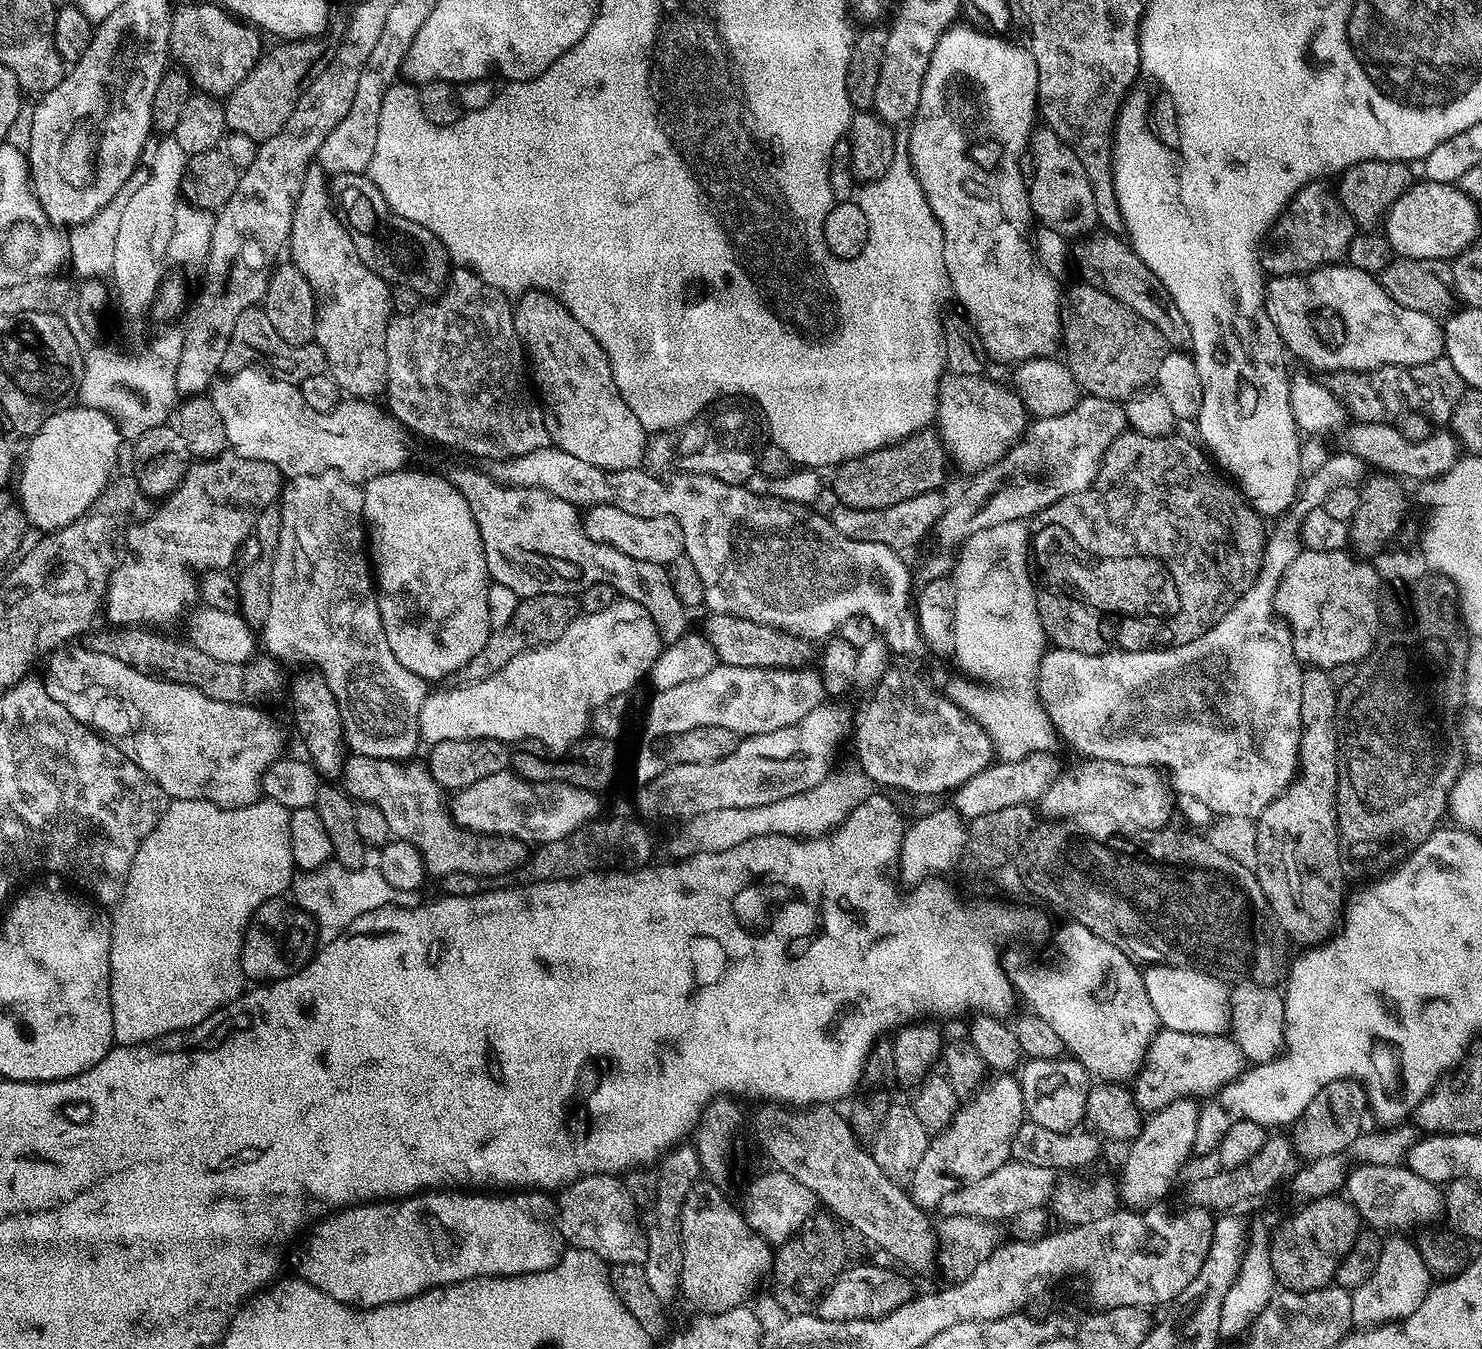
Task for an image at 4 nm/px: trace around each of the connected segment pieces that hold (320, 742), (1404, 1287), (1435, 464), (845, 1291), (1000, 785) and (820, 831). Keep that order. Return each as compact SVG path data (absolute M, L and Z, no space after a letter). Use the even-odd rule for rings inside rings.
M319 671L304 672L301 676L291 677L290 696L292 692L292 716L296 719L296 728L304 739L307 759L321 777L328 782L336 782L343 777L346 761L346 743L344 727L340 716L340 707L336 693L328 684L328 679Z
M1400 1234L1389 1235L1380 1246L1378 1266L1362 1282L1362 1286L1351 1289L1352 1293L1352 1323L1357 1329L1367 1330L1378 1328L1382 1324L1403 1322L1418 1306L1422 1306L1422 1298L1426 1298L1429 1288L1434 1283L1434 1277L1426 1268L1417 1245L1411 1240L1403 1240Z
M1352 422L1347 425L1347 428L1347 451L1362 458L1364 463L1373 469L1397 478L1409 476L1410 479L1416 480L1415 482L1435 479L1450 466L1454 466L1458 459L1458 445L1455 437L1446 430L1433 431L1424 441L1410 442L1406 438L1402 438L1399 427L1393 426L1391 423L1361 424Z
M856 1264L845 1267L844 1271L828 1287L820 1298L818 1315L823 1320L881 1320L894 1310L903 1308L913 1299L912 1284L907 1275L899 1276L888 1268L876 1264Z
M1039 751L1032 752L1021 760L1006 760L989 764L988 767L981 770L978 774L974 774L974 778L970 778L965 784L955 789L955 809L966 821L971 822L982 814L991 814L993 810L1003 810L1005 806L1018 806L1019 804L1035 805L1046 794L1047 788L1057 780L1057 777L1062 772L1060 760L1054 755L1051 751Z
M834 772L818 786L811 787L802 794L794 794L767 805L768 824L772 824L772 828L780 828L780 824L784 824L784 836L807 838L825 835L844 821L858 805L871 799L874 794L872 791L874 785L864 773L857 773L856 777L849 780L846 775Z

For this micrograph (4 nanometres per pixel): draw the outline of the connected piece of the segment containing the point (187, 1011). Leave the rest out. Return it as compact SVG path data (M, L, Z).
M261 798L256 803L245 808L220 808L210 801L202 800L173 800L169 799L164 806L162 818L158 818L158 826L146 834L146 838L138 846L138 854L134 854L134 862L130 862L130 874L124 883L124 893L119 904L115 905L114 915L112 916L112 945L110 946L110 1006L112 1007L112 1034L117 1045L122 1044L149 1044L152 1040L162 1038L171 1032L186 1032L188 1029L198 1026L208 1016L212 1016L220 1008L228 1004L233 1004L239 996L243 996L246 991L246 977L240 965L240 955L244 945L244 932L248 928L248 923L252 921L252 915L261 908L267 900L275 900L283 897L291 889L294 877L294 865L292 862L292 851L290 850L290 809L282 806L278 802Z

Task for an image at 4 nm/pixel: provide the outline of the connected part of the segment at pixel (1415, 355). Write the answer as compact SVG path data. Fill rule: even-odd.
M1347 262L1325 264L1323 268L1316 268L1312 272L1302 272L1298 276L1272 276L1266 284L1264 305L1268 307L1270 318L1278 330L1280 339L1284 342L1285 349L1289 353L1294 352L1296 355L1301 356L1302 359L1312 362L1318 368L1326 368L1326 372L1330 374L1341 371L1365 372L1370 368L1381 368L1383 364L1425 364L1445 355L1444 329L1437 317L1430 314L1422 314L1422 310L1410 310L1406 306L1394 302L1394 298L1390 298L1390 294L1386 294L1386 290L1373 273L1353 268Z

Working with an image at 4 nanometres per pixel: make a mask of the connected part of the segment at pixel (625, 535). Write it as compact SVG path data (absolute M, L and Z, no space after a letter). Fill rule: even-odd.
M595 504L593 508L583 513L582 519L584 529L591 540L614 546L622 550L622 554L630 554L630 558L638 558L642 562L654 562L667 566L684 552L684 535L680 529L680 523L669 516L638 518L614 506Z

